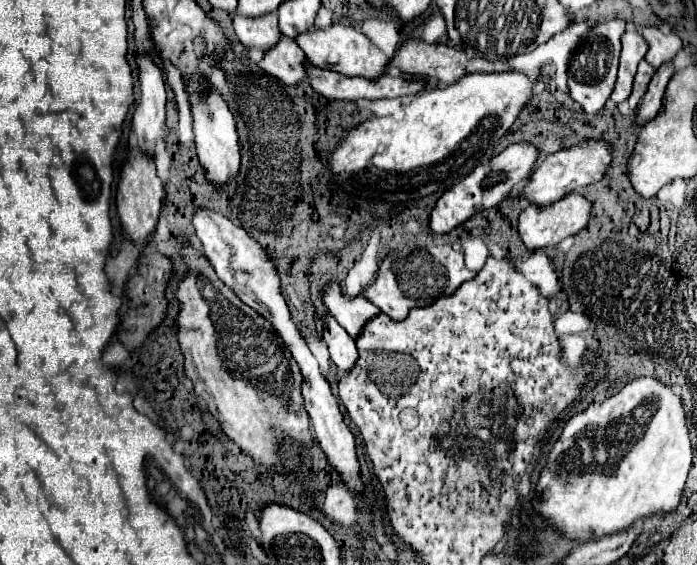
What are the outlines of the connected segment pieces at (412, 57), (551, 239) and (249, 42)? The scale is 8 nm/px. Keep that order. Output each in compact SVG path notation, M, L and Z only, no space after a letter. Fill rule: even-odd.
M407 39L401 43L401 47L397 49L397 53L391 57L391 61L387 63L387 69L397 67L401 69L401 73L405 75L419 75L419 77L435 77L445 85L451 85L455 81L459 81L459 77L467 75L467 73L475 73L475 71L509 71L509 65L505 61L497 61L497 63L483 63L483 59L475 57L475 59L467 59L463 51L455 51L449 45L427 45L423 39Z
M569 193L569 197L563 197L561 201L555 201L553 205L545 205L545 209L537 209L537 205L529 205L519 215L519 235L527 249L541 249L541 247L555 247L565 237L579 233L591 215L591 201L583 197L581 193Z
M235 13L231 21L237 39L245 47L259 47L261 51L267 51L281 37L277 27L277 13L265 13L261 17L241 17Z

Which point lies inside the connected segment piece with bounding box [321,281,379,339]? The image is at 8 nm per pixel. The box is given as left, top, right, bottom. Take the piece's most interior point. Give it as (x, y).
(352, 313)

